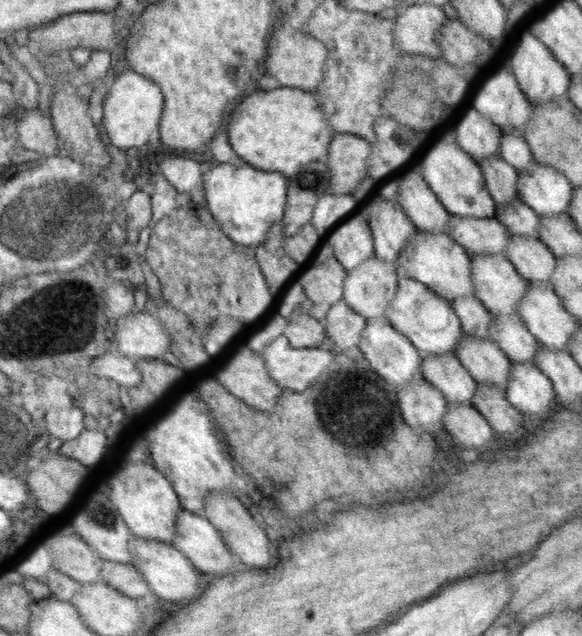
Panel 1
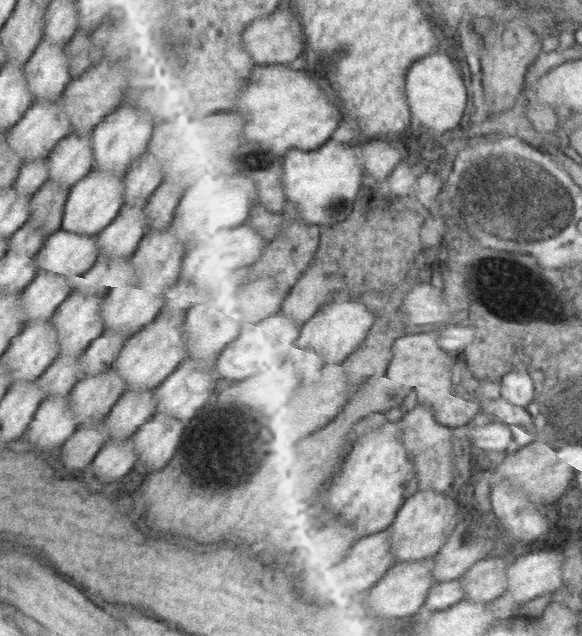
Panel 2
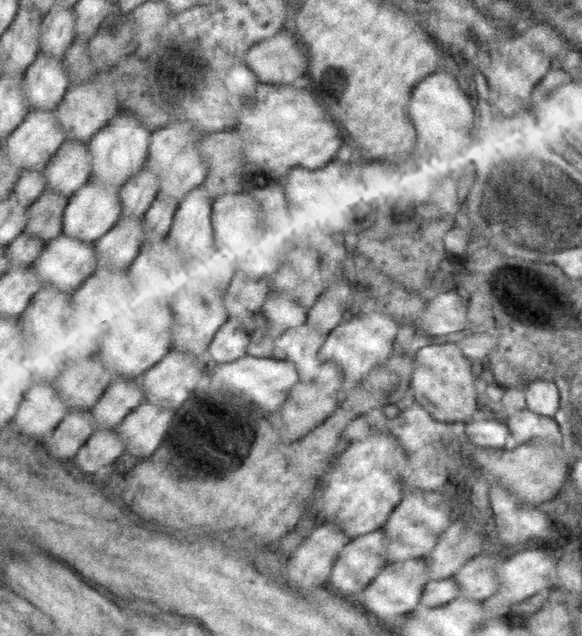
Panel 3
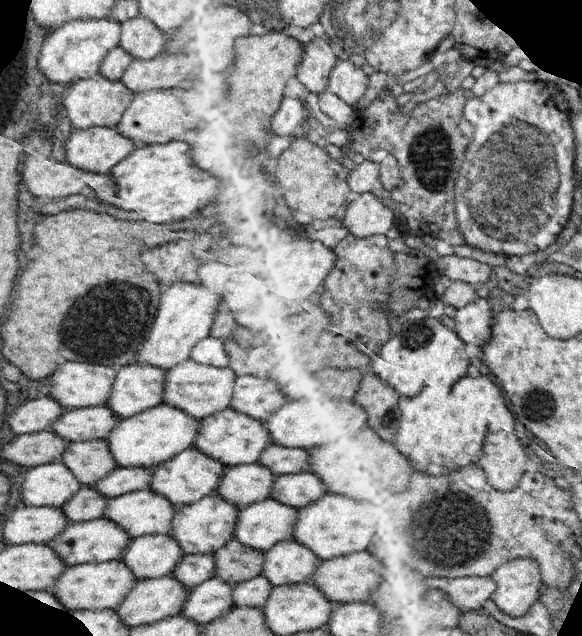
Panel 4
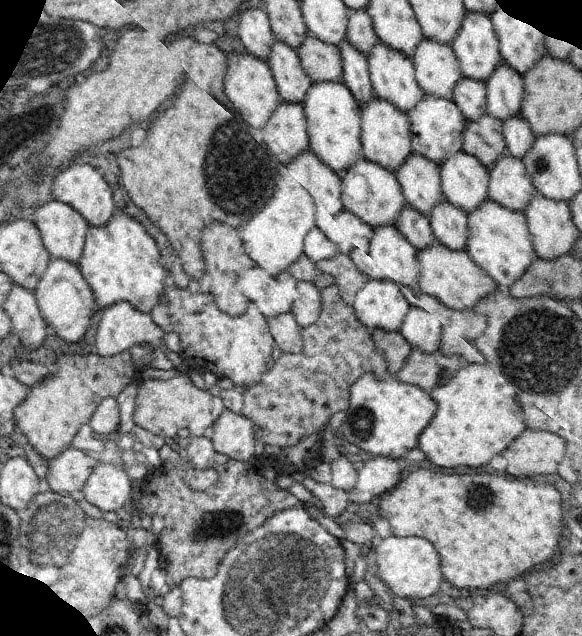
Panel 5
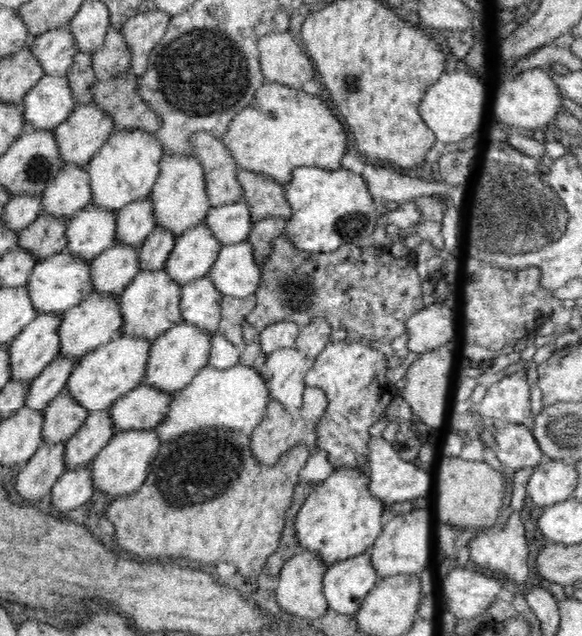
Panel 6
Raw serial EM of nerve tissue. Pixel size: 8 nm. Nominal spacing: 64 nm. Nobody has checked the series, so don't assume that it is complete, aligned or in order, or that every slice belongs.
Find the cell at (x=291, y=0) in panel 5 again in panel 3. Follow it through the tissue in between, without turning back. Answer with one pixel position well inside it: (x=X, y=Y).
(x=64, y=443)

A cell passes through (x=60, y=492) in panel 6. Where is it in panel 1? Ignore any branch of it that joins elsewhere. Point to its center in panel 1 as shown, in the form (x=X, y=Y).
(x=461, y=420)

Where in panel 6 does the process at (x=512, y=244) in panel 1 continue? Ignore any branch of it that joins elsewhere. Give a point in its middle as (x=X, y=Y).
(x=10, y=311)

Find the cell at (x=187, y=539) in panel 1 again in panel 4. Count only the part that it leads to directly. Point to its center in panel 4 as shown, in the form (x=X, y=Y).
(x=100, y=147)

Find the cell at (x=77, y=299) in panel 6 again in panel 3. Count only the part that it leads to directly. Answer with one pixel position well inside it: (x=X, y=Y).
(x=66, y=263)

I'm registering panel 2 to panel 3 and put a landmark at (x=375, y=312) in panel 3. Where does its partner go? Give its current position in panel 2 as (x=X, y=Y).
(x=349, y=304)

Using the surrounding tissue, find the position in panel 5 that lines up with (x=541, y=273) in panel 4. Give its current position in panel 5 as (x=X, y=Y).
(x=367, y=566)

